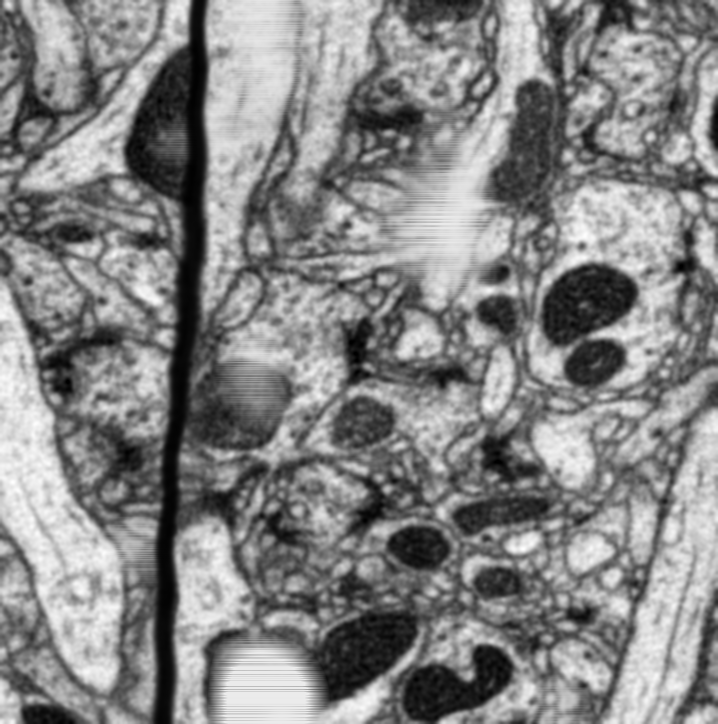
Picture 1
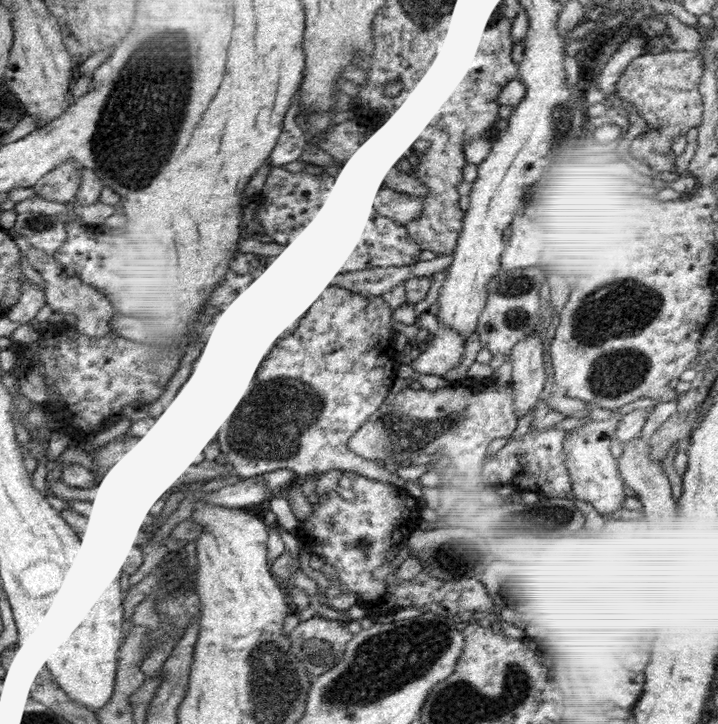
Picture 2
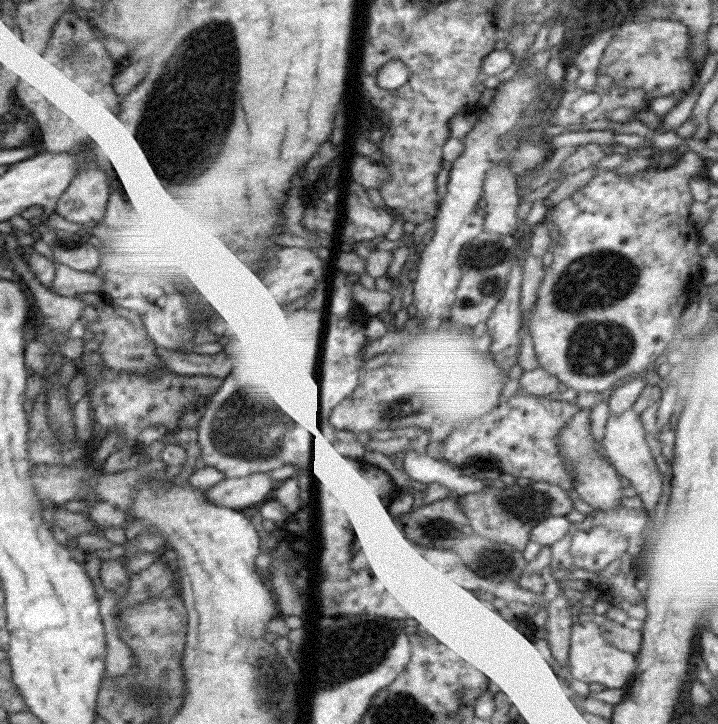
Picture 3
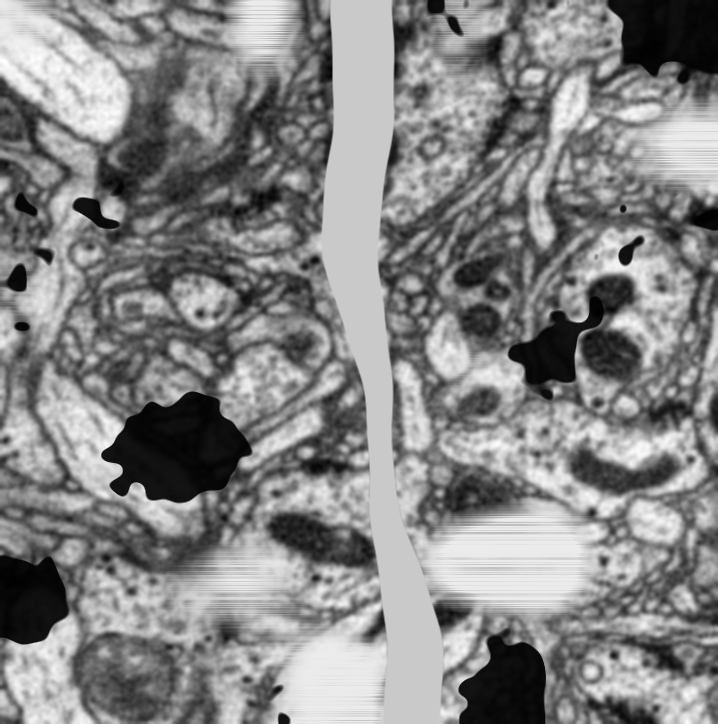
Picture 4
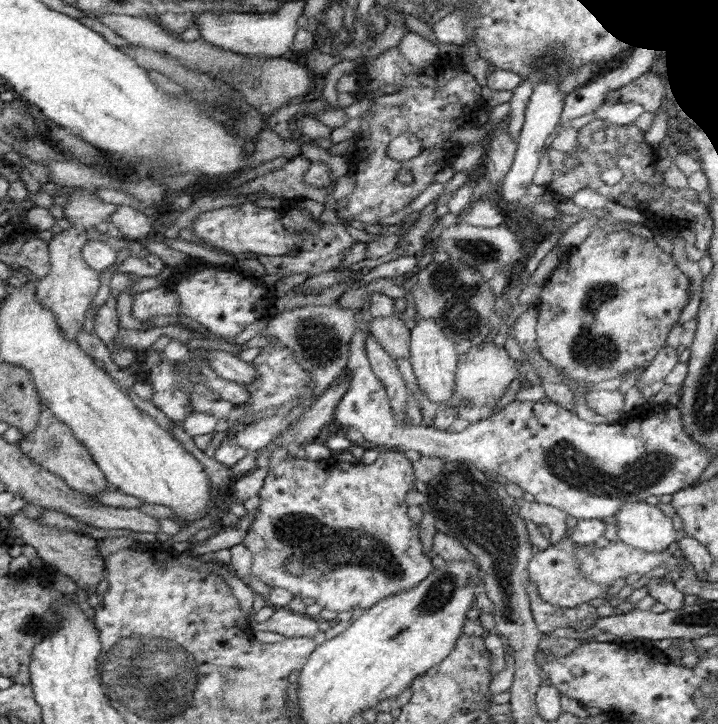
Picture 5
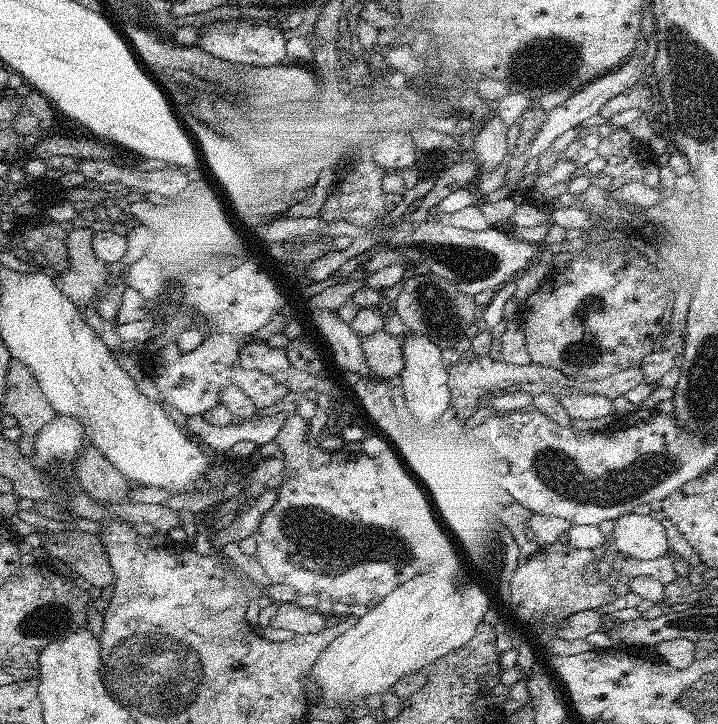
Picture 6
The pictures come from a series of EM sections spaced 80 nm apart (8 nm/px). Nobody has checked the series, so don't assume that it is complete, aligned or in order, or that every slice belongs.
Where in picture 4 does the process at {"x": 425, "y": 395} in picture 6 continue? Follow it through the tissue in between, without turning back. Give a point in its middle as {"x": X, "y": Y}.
{"x": 445, "y": 345}

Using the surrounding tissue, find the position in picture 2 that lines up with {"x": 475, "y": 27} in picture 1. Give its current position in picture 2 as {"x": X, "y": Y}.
{"x": 500, "y": 37}

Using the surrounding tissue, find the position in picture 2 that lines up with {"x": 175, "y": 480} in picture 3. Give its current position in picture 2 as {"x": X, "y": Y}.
{"x": 193, "y": 478}

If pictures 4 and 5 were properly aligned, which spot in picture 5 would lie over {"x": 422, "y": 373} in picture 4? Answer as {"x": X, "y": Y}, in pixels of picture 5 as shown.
{"x": 406, "y": 373}

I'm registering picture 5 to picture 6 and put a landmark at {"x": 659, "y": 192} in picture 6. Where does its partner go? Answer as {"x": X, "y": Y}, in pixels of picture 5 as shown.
{"x": 667, "y": 187}

